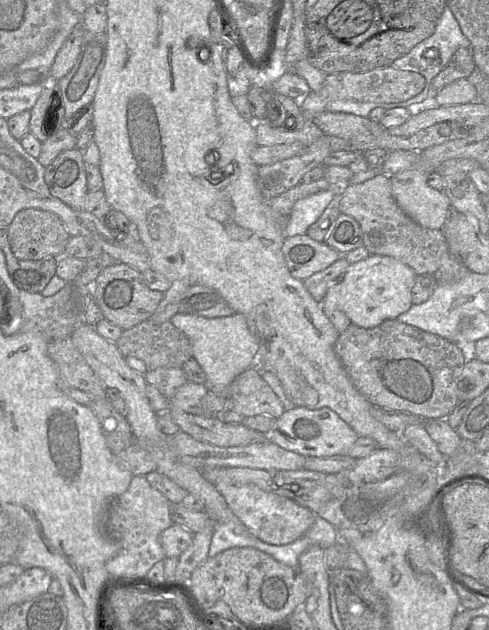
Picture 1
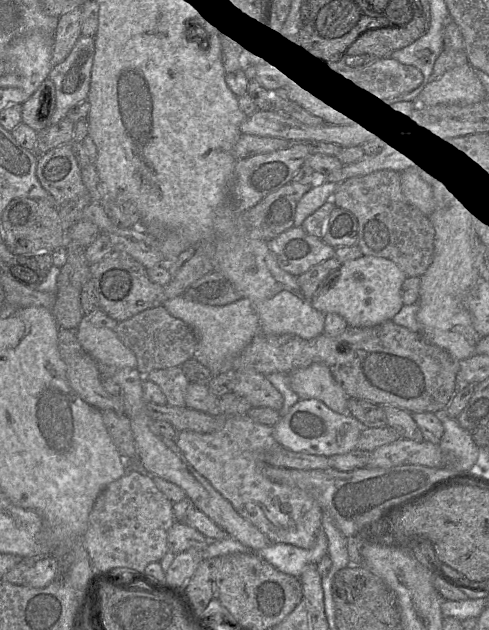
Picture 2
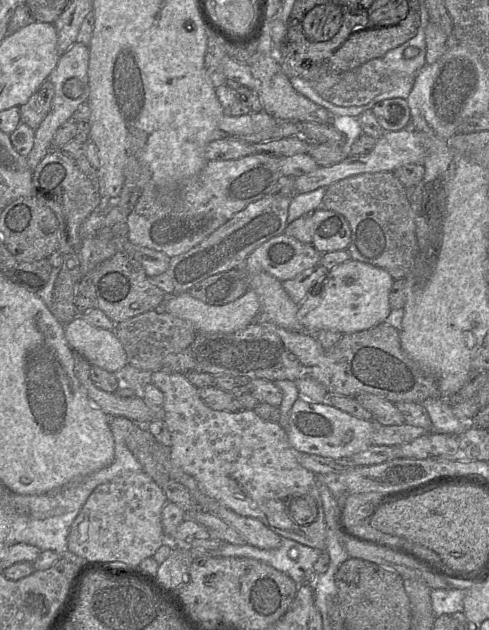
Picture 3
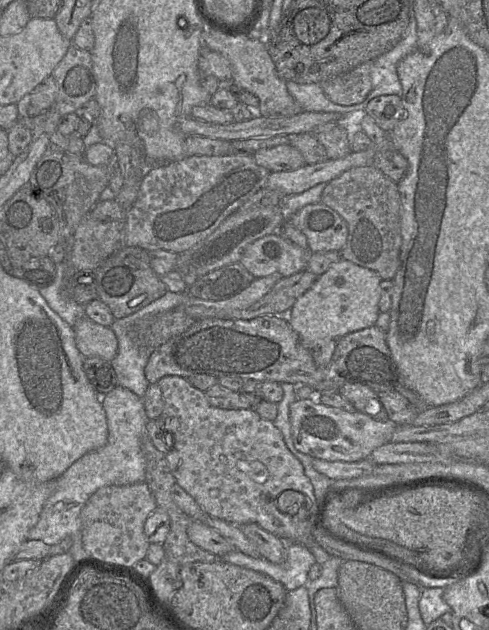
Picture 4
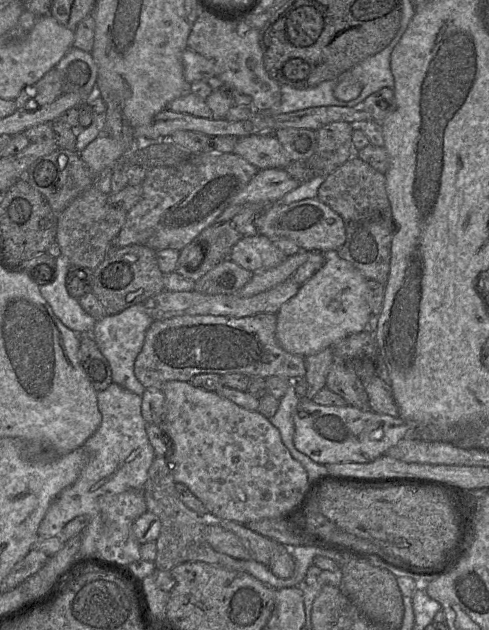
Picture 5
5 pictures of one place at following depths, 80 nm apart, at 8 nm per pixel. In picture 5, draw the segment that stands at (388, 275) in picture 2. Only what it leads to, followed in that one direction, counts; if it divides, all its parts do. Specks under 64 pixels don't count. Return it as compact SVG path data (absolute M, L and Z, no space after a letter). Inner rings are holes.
M336 254L327 255L321 269L303 283L297 294L285 302L276 313L275 336L279 345L291 354L307 357L334 347L352 334L364 331L372 316L372 310L365 297L367 281L368 279L348 261Z

